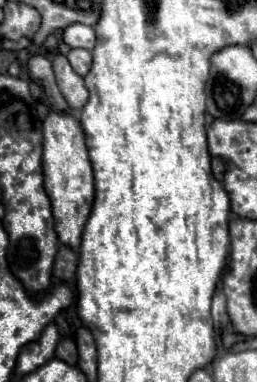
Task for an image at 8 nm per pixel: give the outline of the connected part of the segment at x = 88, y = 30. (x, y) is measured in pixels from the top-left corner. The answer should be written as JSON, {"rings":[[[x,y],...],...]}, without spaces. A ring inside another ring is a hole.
{"rings":[[[71,24],[67,30],[63,30],[63,42],[69,44],[71,48],[85,48],[93,50],[97,42],[97,34],[91,26],[83,24]]]}

